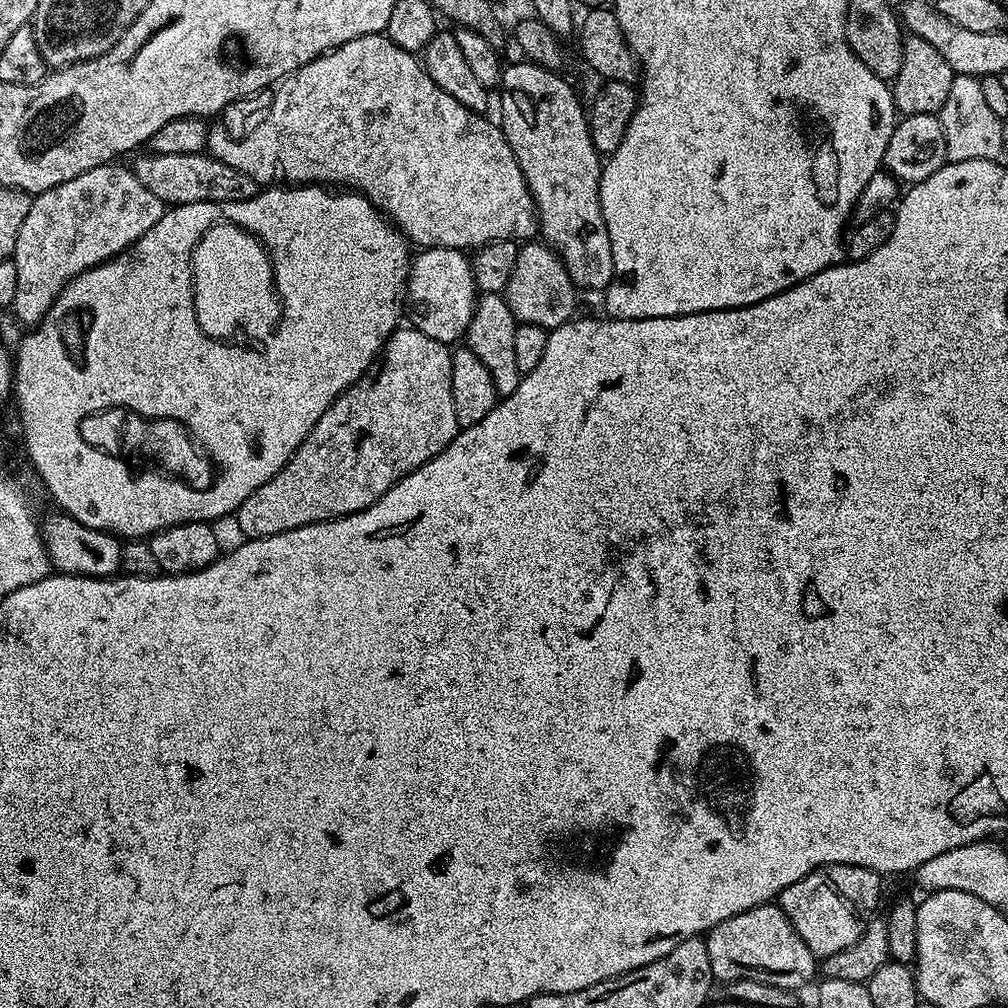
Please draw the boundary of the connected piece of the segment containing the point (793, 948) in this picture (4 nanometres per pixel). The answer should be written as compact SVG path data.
M776 902L759 904L745 912L734 914L734 918L726 918L726 922L714 926L712 931L707 933L706 939L710 954L710 970L717 981L753 980L766 982L770 986L799 990L806 987L811 982L812 975L817 975L818 972L817 957L813 956L806 942L802 942L794 926L790 926L786 914Z

